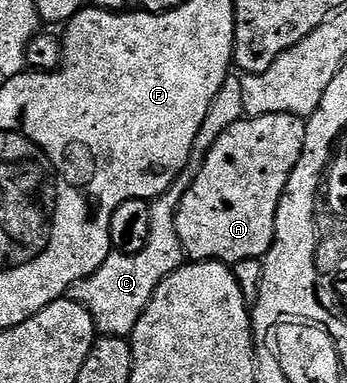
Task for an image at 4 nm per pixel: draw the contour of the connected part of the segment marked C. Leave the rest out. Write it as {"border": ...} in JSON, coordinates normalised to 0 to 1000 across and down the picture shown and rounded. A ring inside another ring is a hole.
{"border":[[[669,185],[654,193],[648,217],[637,217],[637,238],[625,238],[625,251],[614,258],[614,272],[602,279],[602,300],[591,300],[591,321],[579,321],[579,342],[568,352],[568,363],[556,373],[556,394],[550,397],[550,420],[533,436],[533,446],[501,473],[487,488],[487,499],[476,499],[467,509],[444,517],[432,527],[435,538],[435,601],[429,603],[429,634],[418,634],[418,645],[392,661],[334,661],[320,658],[303,676],[303,687],[291,687],[285,705],[268,718],[256,718],[242,734],[225,734],[202,760],[202,783],[233,791],[256,812],[256,822],[268,822],[274,836],[274,856],[300,880],[363,880],[375,883],[378,867],[395,854],[395,833],[406,833],[406,822],[418,812],[418,802],[441,781],[441,770],[452,760],[452,749],[490,713],[507,713],[510,705],[533,687],[533,663],[527,637],[510,614],[510,582],[504,564],[516,548],[522,520],[533,509],[533,499],[545,499],[545,488],[556,478],[556,467],[573,454],[573,439],[585,433],[585,420],[597,410],[597,397],[614,384],[614,373],[625,373],[625,363],[637,352],[648,352],[648,342],[660,342],[660,332],[671,332],[671,321],[703,313],[706,305],[706,238],[700,235],[700,201],[686,188]]]}

